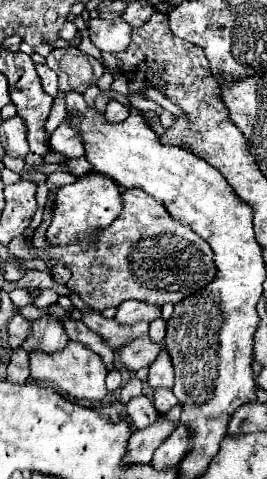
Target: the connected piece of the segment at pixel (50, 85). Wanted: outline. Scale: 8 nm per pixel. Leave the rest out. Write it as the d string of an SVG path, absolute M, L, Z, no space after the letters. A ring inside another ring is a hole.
M46 64L44 66L36 66L36 72L42 80L42 88L44 92L48 92L50 96L56 96L58 94L58 76L54 70L50 70Z

